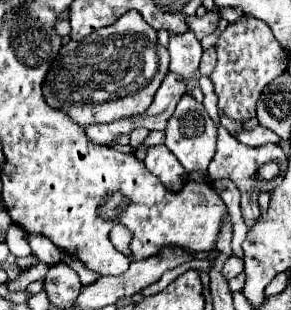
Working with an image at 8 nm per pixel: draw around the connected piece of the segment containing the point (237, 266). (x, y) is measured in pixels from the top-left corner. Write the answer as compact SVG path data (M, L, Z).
M231 256L231 258L227 258L225 260L225 264L223 264L223 278L225 280L229 280L229 278L233 278L233 276L237 276L239 272L243 270L243 262L239 260L239 258L235 258L235 256Z

